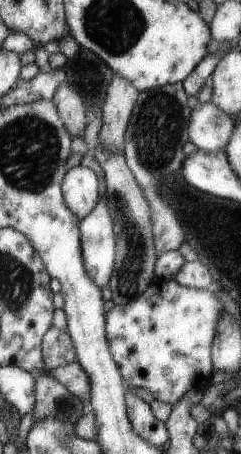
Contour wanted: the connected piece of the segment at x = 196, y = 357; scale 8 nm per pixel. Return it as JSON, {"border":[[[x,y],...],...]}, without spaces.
{"border":[[[156,279],[143,295],[127,305],[115,305],[107,313],[107,332],[112,356],[120,366],[125,385],[133,390],[144,388],[153,393],[156,400],[175,405],[184,395],[209,385],[213,372],[211,366],[211,342],[216,337],[221,320],[223,302],[213,294],[213,288],[185,287],[174,279]]]}

